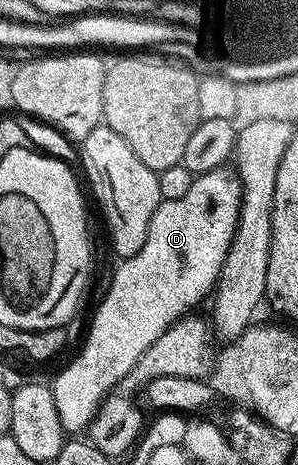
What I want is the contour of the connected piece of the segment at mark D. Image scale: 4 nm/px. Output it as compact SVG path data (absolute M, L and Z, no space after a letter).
M220 168L198 174L193 179L190 190L179 196L179 200L164 200L151 216L151 224L147 228L147 240L143 240L143 248L135 252L133 258L126 258L121 267L113 274L109 282L109 291L105 299L97 306L93 314L93 323L89 326L89 335L81 346L81 351L74 356L51 382L55 400L55 409L59 414L59 424L64 433L77 436L88 431L89 425L97 416L97 409L109 397L113 386L124 383L131 368L175 324L190 313L201 301L214 293L217 277L221 274L223 260L227 260L227 252L231 248L231 240L237 231L237 221L241 211L241 180L232 169Z

